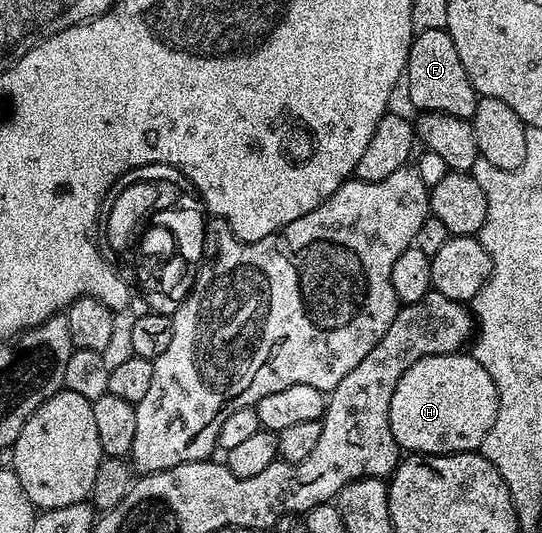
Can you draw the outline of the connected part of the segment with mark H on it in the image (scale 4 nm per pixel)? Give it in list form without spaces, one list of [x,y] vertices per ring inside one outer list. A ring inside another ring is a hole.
[[[465,351],[431,355],[419,359],[419,363],[411,363],[411,367],[403,371],[395,387],[395,395],[391,395],[391,435],[398,450],[408,451],[410,454],[471,453],[480,450],[483,439],[487,439],[487,431],[491,431],[491,426],[495,424],[498,411],[499,395],[495,379],[487,375],[483,363],[479,363],[476,357]]]

